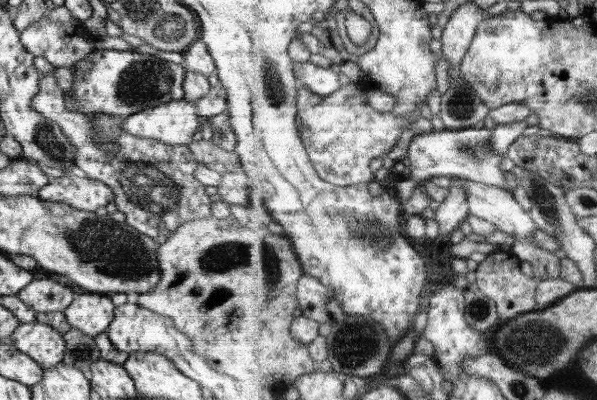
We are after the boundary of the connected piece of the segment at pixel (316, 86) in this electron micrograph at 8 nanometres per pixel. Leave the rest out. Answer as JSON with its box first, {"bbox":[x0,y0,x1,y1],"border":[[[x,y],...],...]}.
{"bbox":[295,61,342,96],"border":[[[307,61],[295,62],[295,70],[303,83],[316,93],[327,96],[336,93],[336,90],[342,87],[340,72],[336,73],[334,69]]]}

